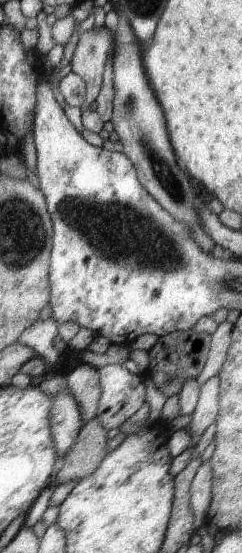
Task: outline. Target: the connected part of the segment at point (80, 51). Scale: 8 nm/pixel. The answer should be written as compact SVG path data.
M106 26L81 33L71 60L72 72L79 74L86 82L86 100L81 110L96 100L101 89L108 51L114 41L113 33Z

